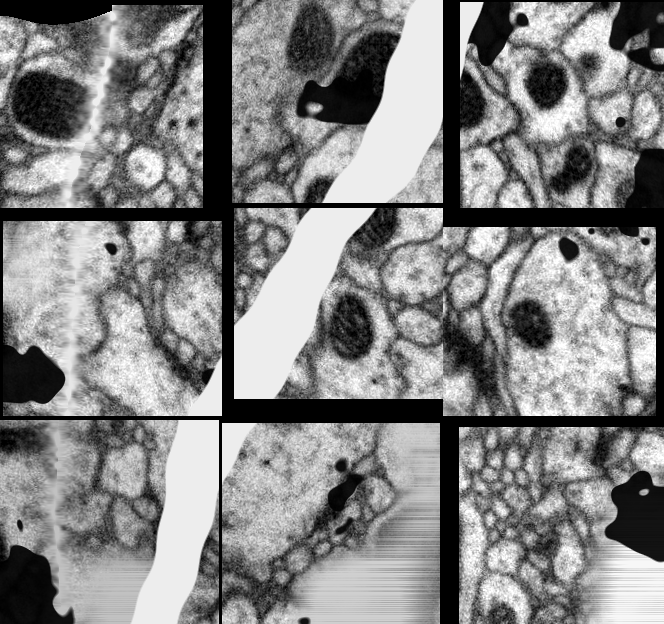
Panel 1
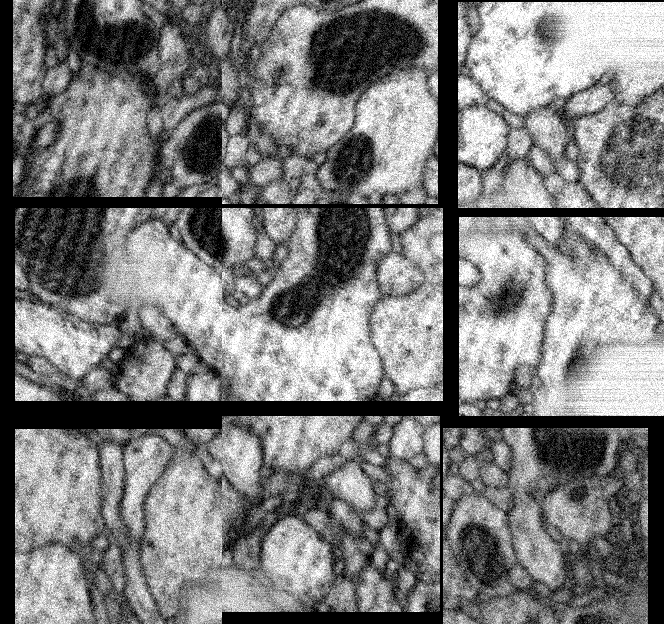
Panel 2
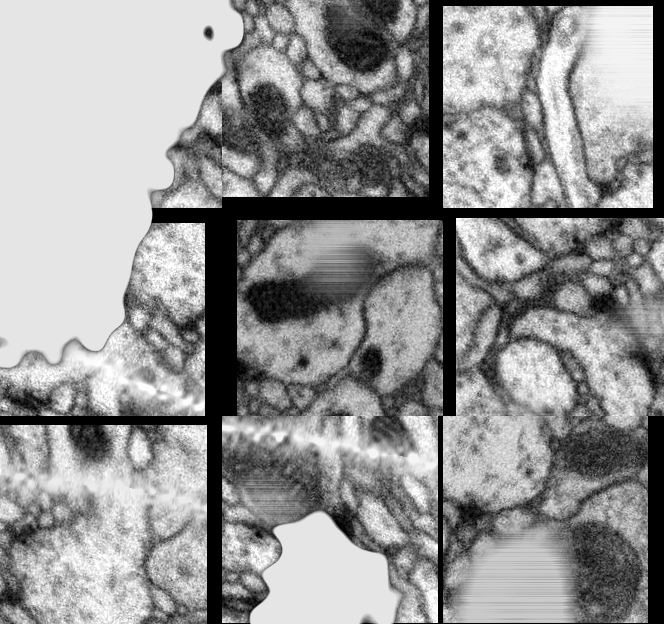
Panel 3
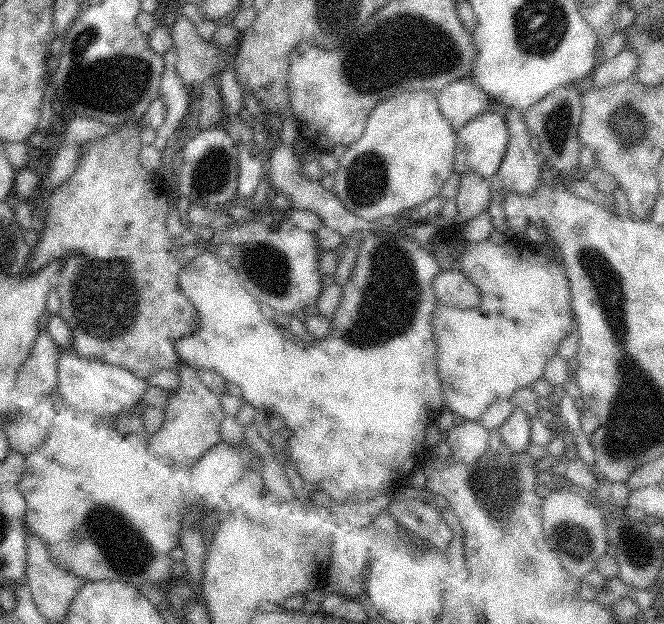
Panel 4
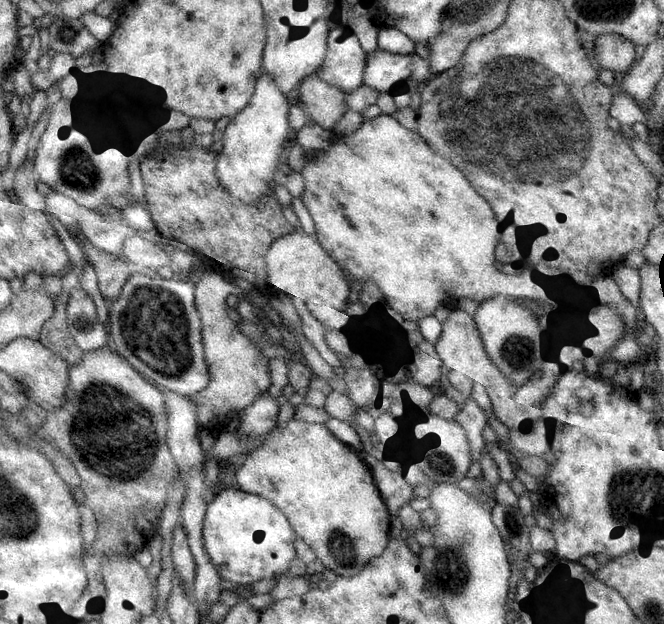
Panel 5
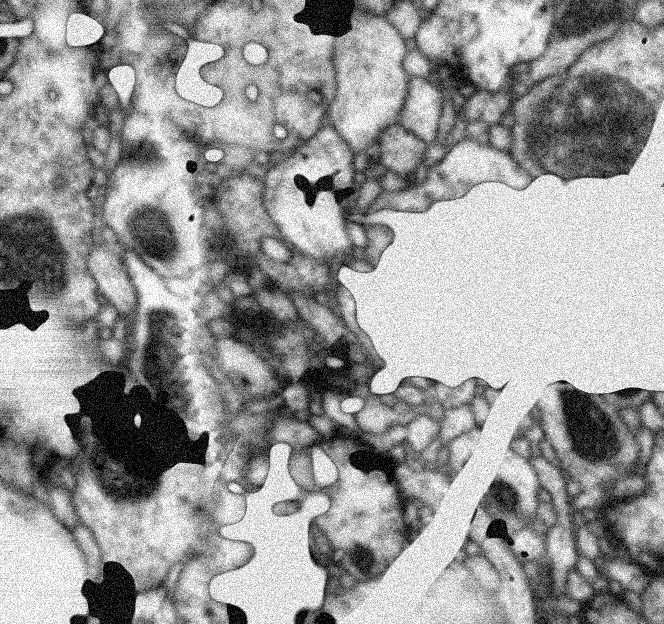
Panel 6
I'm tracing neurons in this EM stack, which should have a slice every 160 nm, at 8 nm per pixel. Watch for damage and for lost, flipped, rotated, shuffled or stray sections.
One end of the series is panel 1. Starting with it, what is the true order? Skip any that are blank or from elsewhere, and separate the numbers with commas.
1, 4, 2, 3, 6, 5

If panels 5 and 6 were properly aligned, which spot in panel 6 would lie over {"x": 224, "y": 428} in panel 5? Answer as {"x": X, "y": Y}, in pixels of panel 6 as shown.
{"x": 227, "y": 439}

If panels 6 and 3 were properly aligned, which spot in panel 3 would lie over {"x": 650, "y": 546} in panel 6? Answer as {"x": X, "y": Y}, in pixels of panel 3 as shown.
{"x": 406, "y": 135}

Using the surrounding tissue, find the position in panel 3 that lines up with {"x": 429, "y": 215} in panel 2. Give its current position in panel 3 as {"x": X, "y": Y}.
{"x": 181, "y": 444}

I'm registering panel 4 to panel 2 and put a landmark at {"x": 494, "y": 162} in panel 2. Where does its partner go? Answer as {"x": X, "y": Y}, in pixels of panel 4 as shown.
{"x": 487, "y": 158}

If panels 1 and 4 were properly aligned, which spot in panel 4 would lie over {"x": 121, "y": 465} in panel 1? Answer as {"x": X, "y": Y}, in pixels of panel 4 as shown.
{"x": 243, "y": 452}

